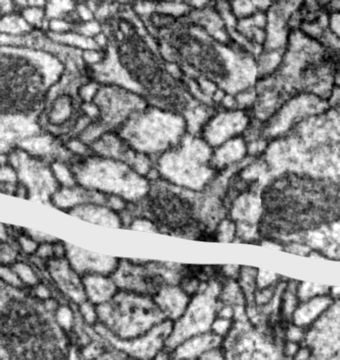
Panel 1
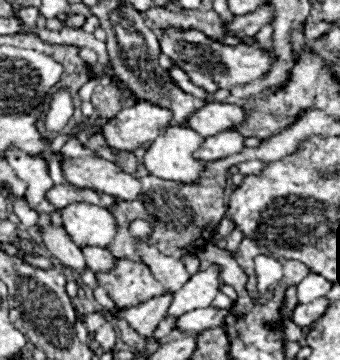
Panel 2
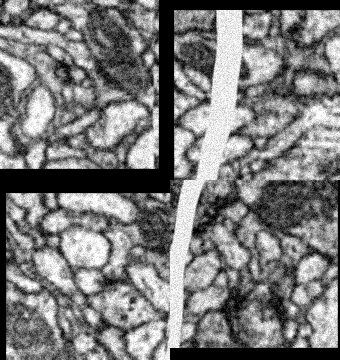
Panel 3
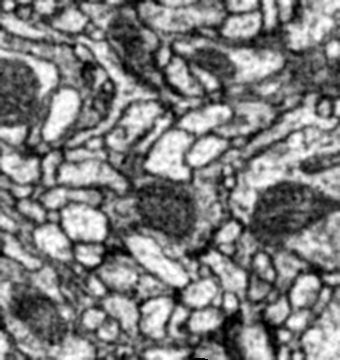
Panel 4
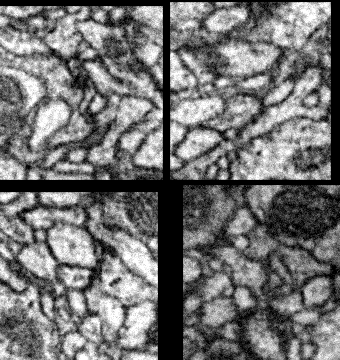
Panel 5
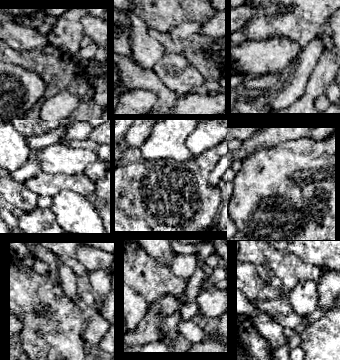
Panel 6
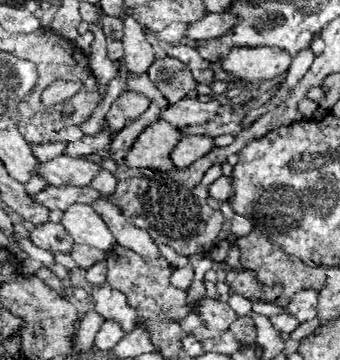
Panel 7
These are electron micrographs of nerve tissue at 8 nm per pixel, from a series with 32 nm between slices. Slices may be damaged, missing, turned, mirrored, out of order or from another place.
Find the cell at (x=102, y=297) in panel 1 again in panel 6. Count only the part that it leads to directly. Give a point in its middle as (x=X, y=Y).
(x=93, y=259)

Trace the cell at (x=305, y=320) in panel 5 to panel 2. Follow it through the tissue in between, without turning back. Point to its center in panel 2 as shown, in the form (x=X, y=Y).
(x=306, y=315)

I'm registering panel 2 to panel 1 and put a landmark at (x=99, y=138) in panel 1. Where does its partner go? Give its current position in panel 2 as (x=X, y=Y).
(x=92, y=139)

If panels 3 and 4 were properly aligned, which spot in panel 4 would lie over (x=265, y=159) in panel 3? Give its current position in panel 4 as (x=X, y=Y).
(x=249, y=158)

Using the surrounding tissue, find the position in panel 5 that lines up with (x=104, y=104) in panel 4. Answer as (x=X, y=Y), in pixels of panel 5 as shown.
(x=91, y=118)

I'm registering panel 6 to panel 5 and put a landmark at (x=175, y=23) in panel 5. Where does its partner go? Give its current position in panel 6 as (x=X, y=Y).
(x=182, y=27)

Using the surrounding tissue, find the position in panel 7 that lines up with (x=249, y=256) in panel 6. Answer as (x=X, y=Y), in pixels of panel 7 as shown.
(x=251, y=262)

